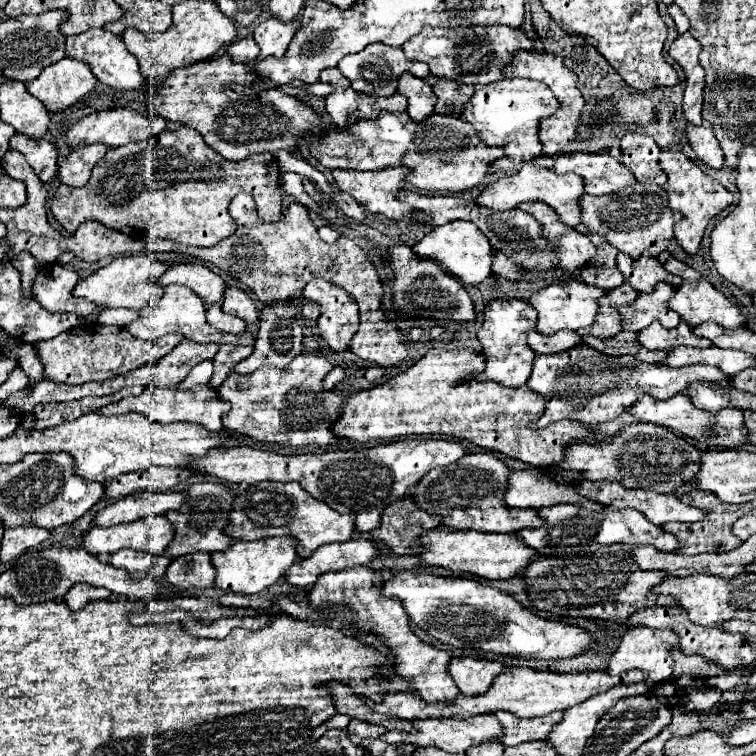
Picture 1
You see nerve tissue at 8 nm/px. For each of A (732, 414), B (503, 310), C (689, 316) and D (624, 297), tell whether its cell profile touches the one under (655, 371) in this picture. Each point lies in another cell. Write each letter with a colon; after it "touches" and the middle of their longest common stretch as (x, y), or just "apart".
A: touches (655, 397)
B: touches (531, 369)
C: apart
D: apart

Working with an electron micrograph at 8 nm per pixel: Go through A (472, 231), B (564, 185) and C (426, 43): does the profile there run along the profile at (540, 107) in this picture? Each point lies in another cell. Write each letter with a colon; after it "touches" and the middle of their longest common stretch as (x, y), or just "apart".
A: apart
B: touches (517, 169)
C: touches (490, 83)

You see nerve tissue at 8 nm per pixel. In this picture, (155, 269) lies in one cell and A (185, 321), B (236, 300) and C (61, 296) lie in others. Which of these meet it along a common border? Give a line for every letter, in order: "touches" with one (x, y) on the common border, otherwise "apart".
A: touches (152, 301)
B: apart
C: touches (83, 297)

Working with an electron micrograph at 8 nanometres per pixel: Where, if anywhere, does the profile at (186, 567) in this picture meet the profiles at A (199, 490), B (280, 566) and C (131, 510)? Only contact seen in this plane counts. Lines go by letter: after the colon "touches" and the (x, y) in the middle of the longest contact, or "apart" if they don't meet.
A: touches (191, 552)
B: touches (214, 567)
C: apart

